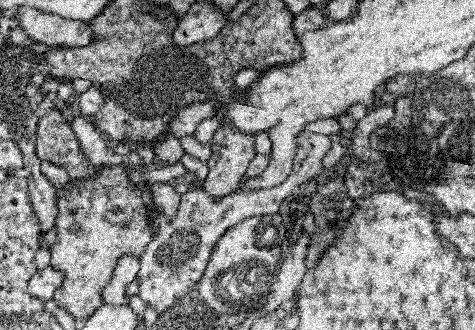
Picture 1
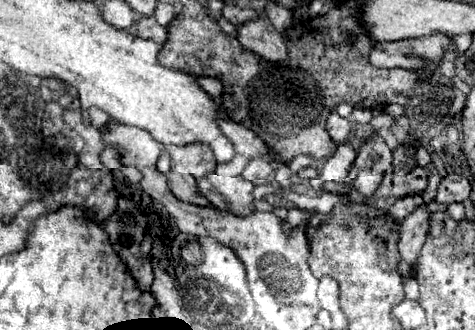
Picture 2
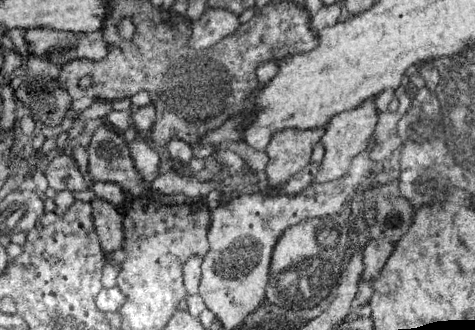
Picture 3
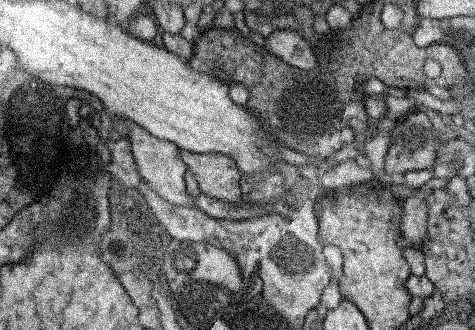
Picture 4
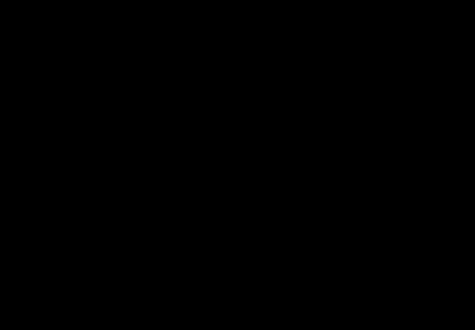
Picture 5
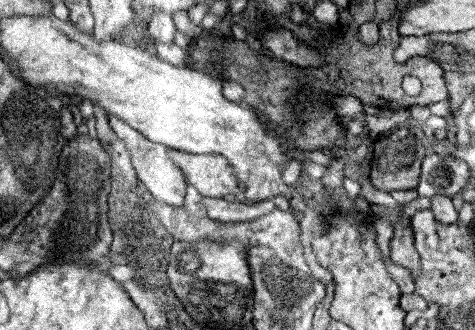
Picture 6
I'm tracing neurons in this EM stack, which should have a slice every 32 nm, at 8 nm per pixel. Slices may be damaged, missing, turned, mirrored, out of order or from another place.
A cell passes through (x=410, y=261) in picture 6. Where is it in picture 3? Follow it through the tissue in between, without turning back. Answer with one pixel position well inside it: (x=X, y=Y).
(x=107, y=222)

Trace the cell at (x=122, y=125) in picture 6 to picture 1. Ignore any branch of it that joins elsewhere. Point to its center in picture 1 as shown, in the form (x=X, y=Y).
(x=282, y=136)

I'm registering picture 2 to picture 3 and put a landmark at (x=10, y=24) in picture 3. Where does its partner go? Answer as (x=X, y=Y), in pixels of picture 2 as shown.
(x=468, y=31)

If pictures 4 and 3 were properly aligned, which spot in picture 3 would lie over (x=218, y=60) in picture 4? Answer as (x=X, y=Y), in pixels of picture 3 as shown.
(x=285, y=36)

